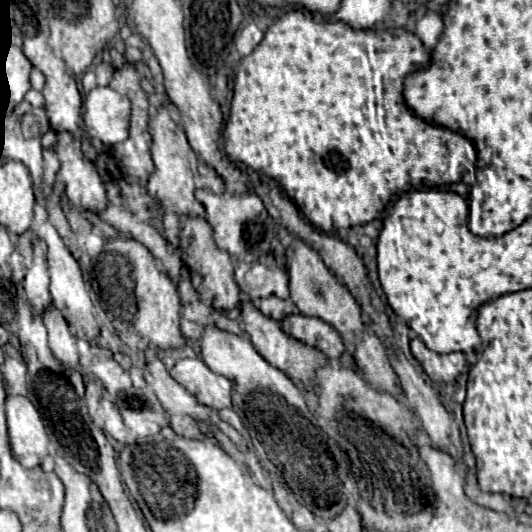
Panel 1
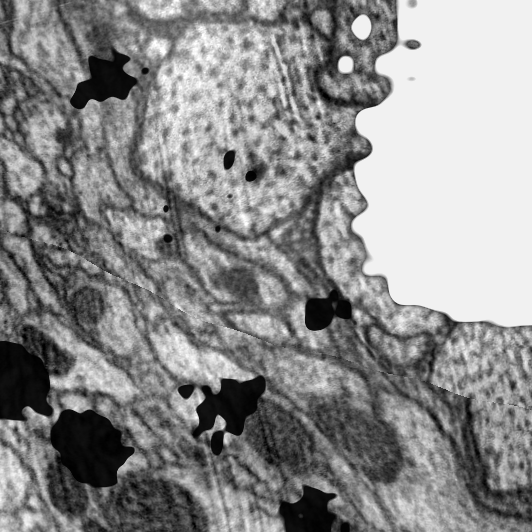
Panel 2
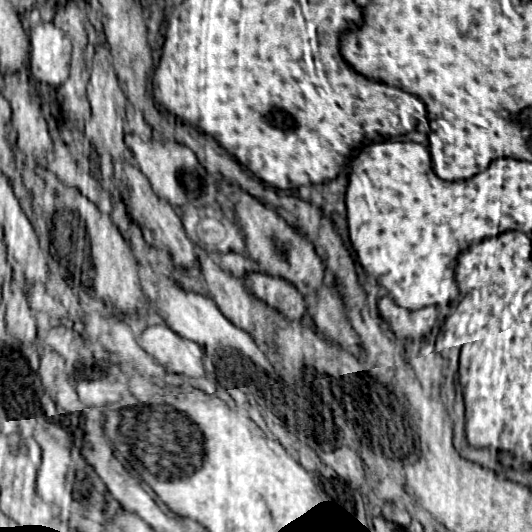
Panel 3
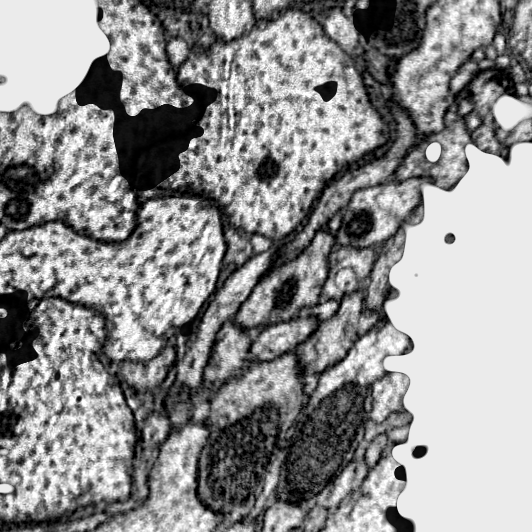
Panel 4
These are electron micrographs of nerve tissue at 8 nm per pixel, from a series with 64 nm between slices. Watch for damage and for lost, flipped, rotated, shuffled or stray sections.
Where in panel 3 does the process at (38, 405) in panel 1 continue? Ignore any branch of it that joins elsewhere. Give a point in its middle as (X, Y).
(12, 367)

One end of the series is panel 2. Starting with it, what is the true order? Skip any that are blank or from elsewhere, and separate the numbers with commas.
2, 4, 3, 1

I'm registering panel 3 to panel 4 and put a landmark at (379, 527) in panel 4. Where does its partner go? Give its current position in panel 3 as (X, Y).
(246, 464)

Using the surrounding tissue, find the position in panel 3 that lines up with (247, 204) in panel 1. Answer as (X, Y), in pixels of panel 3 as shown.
(178, 156)

